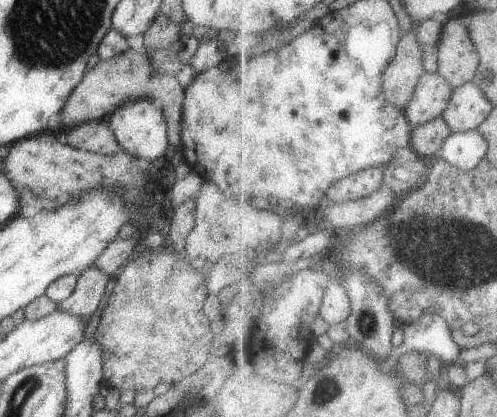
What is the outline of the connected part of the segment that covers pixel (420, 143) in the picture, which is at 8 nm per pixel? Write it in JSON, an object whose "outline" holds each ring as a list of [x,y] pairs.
{"outline":[[[442,117],[425,125],[414,126],[412,148],[418,155],[440,156],[444,144],[455,130]]]}

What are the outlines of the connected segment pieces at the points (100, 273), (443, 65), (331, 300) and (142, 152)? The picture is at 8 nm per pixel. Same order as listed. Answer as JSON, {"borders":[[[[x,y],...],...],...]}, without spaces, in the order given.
{"borders":[[[[96,265],[89,266],[77,277],[74,292],[58,305],[58,309],[80,315],[82,318],[91,317],[97,312],[104,290],[112,280],[101,268]]],[[[462,18],[446,21],[439,45],[440,72],[454,88],[474,81],[481,68],[481,54]]],[[[334,279],[329,286],[325,303],[321,308],[322,317],[330,324],[348,321],[353,313],[353,302],[345,284]]],[[[150,98],[127,101],[119,107],[116,106],[114,112],[112,112],[105,121],[112,129],[123,151],[130,153],[136,158],[156,160],[156,158],[160,158],[160,156],[164,156],[166,150],[170,148],[165,116],[159,108],[156,108],[152,104]]]]}

